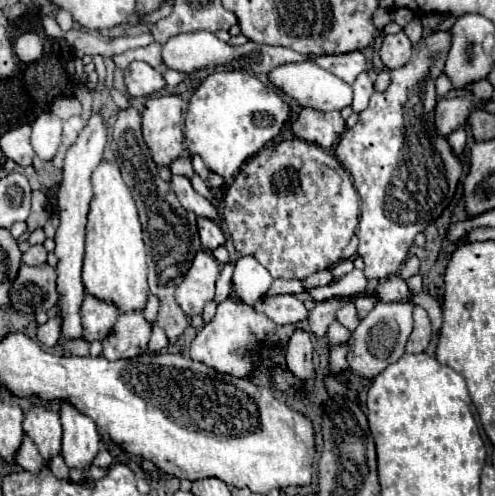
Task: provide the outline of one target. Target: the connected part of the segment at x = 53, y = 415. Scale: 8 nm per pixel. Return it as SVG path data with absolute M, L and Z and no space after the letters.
M32 405L24 413L22 427L24 427L24 433L38 445L40 455L46 461L60 455L62 427L60 427L60 417L54 409L44 405Z

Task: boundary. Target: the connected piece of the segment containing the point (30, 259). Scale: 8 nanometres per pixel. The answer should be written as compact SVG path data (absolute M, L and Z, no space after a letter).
M34 245L26 253L22 253L22 263L24 265L40 265L44 261L46 261L46 249L42 245Z

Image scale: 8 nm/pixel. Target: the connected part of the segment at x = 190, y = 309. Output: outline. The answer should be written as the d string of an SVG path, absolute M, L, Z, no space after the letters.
M198 251L184 281L176 287L176 303L188 317L202 315L204 305L214 299L214 283L218 275L220 263L208 251Z

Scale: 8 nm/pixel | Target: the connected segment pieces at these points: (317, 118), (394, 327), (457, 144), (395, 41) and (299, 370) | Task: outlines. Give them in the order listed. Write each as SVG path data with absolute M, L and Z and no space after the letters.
M302 109L298 119L292 123L292 131L296 137L316 143L320 147L334 147L340 141L346 125L338 111L316 111L316 109Z
M378 301L376 307L360 321L348 341L348 369L362 377L374 379L378 377L390 363L396 363L404 355L404 347L408 335L412 331L412 303L382 303Z
M458 127L456 131L452 131L450 137L448 137L448 143L450 143L450 147L454 149L456 155L462 155L464 145L466 145L466 129L464 127Z
M400 31L396 35L386 35L380 49L380 57L390 71L406 65L410 61L410 55L412 55L412 43L406 37L406 33Z
M298 329L292 335L286 349L286 369L302 383L302 387L314 377L314 345L310 333Z

